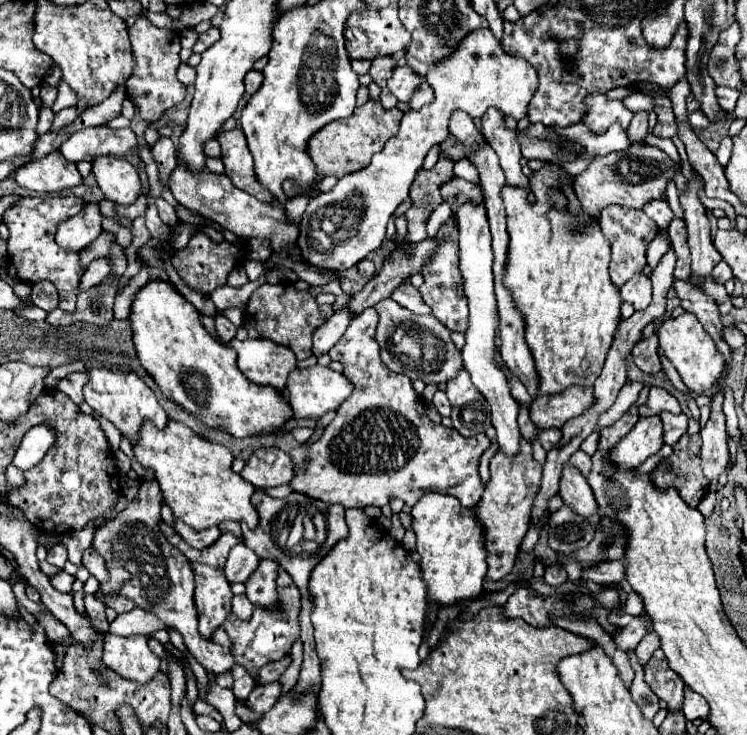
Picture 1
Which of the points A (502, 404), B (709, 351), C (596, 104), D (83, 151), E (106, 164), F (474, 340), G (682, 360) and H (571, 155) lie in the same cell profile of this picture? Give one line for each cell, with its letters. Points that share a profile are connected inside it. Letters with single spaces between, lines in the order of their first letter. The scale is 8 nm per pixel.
A F
B G
C
D
E
H

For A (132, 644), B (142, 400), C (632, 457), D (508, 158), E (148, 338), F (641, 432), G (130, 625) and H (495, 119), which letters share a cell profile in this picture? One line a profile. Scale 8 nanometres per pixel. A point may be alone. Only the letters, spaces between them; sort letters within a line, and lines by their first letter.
A
B
C F
D H
E
G

